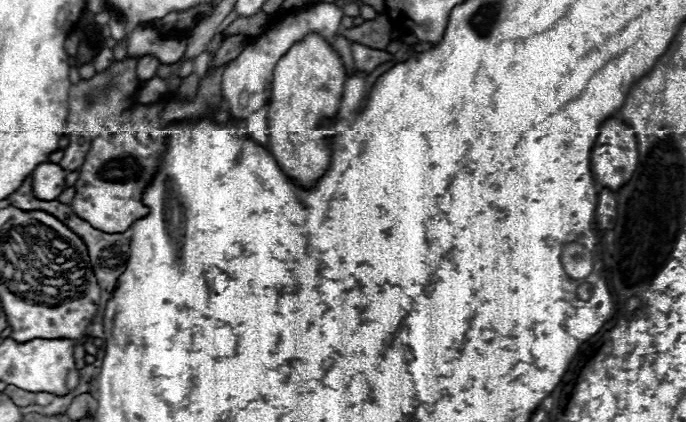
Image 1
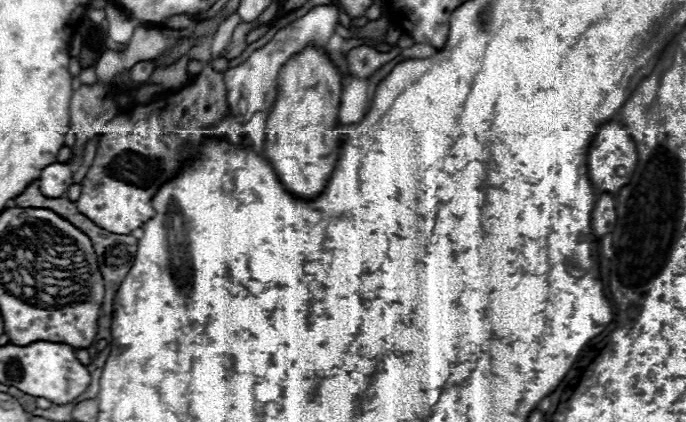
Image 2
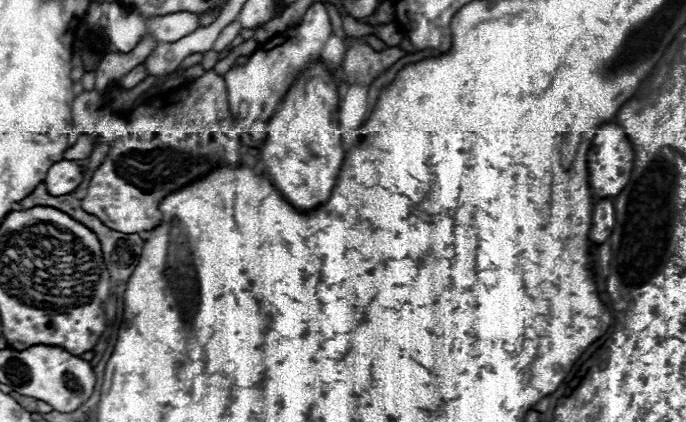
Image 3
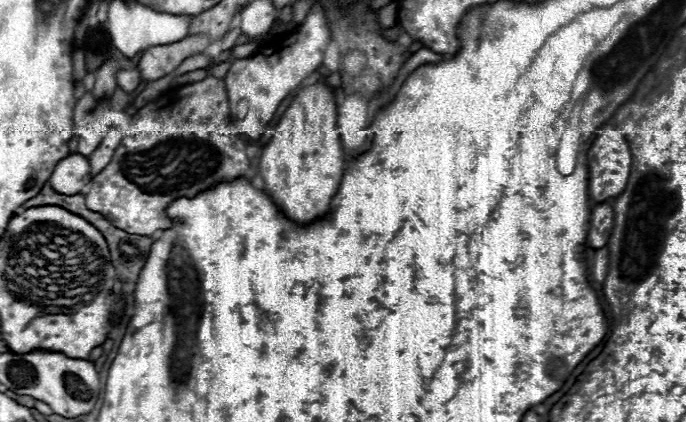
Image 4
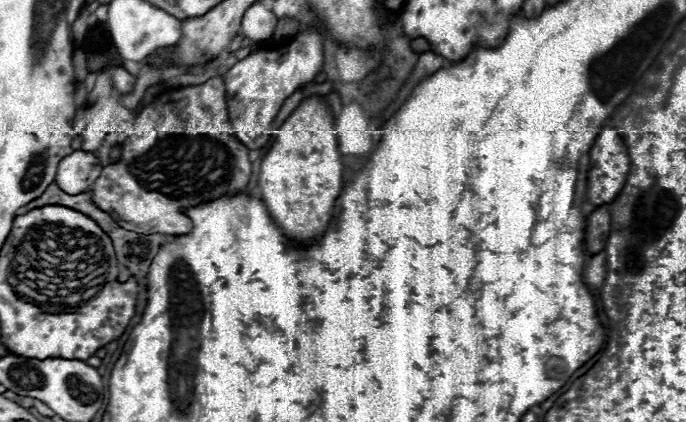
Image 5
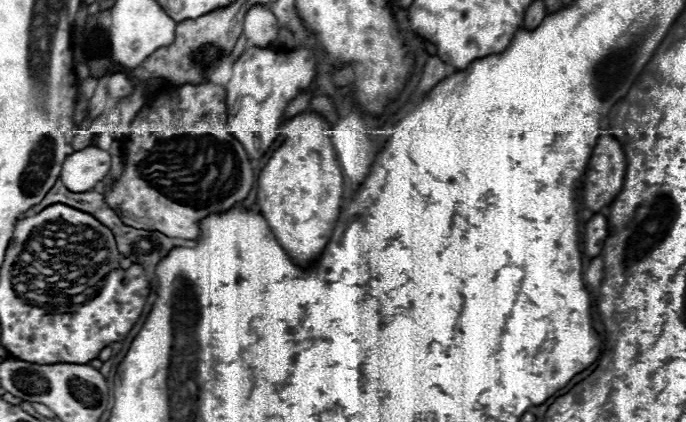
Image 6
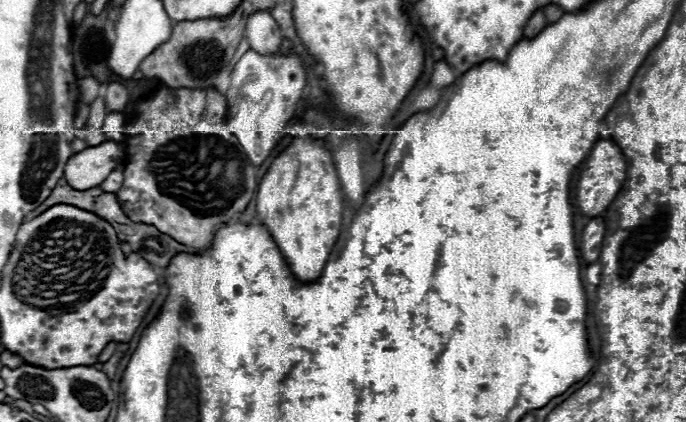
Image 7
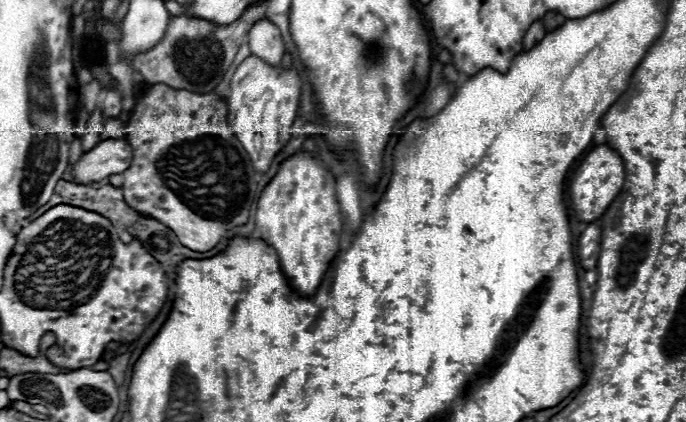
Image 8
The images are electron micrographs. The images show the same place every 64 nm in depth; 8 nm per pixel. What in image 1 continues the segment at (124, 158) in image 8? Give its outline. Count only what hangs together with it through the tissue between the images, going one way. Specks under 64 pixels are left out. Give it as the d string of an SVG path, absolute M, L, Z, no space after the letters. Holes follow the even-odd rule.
M40 164L32 172L32 192L36 192L40 200L54 200L66 188L64 176L66 172L58 164Z

